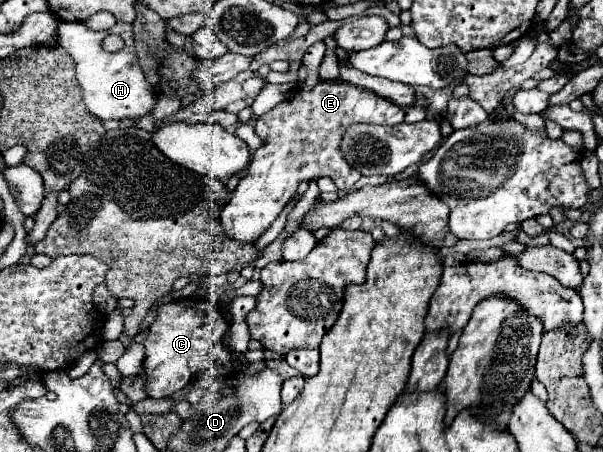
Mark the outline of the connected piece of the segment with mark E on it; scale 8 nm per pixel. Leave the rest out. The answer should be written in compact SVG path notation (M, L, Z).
M322 81L308 91L296 89L288 101L278 103L272 111L256 119L254 129L256 129L256 135L262 139L262 147L254 151L252 161L244 177L240 179L238 187L234 189L232 199L228 201L228 205L224 205L220 213L220 221L226 235L236 241L256 241L270 227L270 223L280 215L280 209L288 203L288 199L294 197L302 181L330 177L336 183L338 191L348 191L362 175L358 173L358 169L350 167L350 163L344 159L342 149L340 149L342 135L348 131L348 127L356 123L378 123L378 125L398 127L400 123L404 123L404 115L406 115L404 107L376 95L374 91L366 91L362 87L356 87L344 81Z

